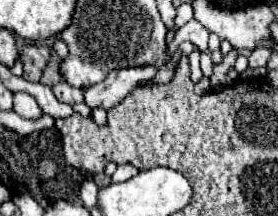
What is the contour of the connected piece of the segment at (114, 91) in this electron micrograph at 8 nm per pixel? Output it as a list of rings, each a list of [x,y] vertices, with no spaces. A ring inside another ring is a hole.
[[[133,67],[133,69],[117,69],[107,75],[105,81],[91,85],[85,91],[85,105],[95,109],[101,107],[109,111],[119,101],[127,97],[127,93],[143,81],[151,81],[157,75],[155,67]]]

